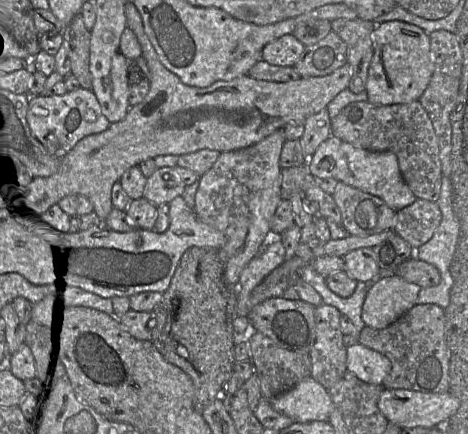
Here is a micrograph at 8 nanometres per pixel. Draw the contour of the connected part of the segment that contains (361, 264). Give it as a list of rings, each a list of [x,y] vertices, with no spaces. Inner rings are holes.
[[[362,247],[350,251],[344,257],[344,271],[357,282],[376,282],[383,278],[377,277],[381,268],[374,259],[371,247]]]

